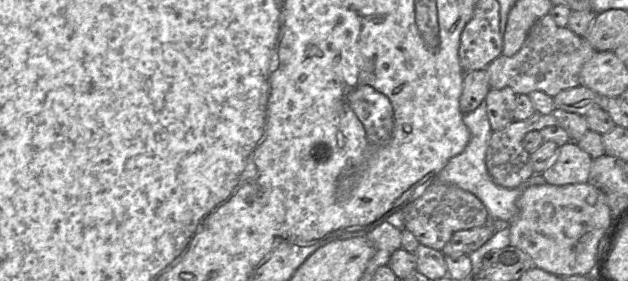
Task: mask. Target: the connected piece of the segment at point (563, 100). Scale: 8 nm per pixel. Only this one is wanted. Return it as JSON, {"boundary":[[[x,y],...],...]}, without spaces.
{"boundary":[[[583,85],[562,90],[553,97],[556,109],[583,116],[593,107],[602,107],[602,100],[603,97]]]}

